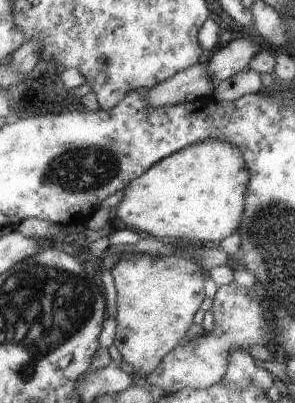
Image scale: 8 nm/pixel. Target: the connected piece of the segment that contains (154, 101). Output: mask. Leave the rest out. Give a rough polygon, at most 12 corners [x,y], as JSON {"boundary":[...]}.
{"boundary":[[205,58],[145,90],[159,109],[211,98],[215,77]]}

